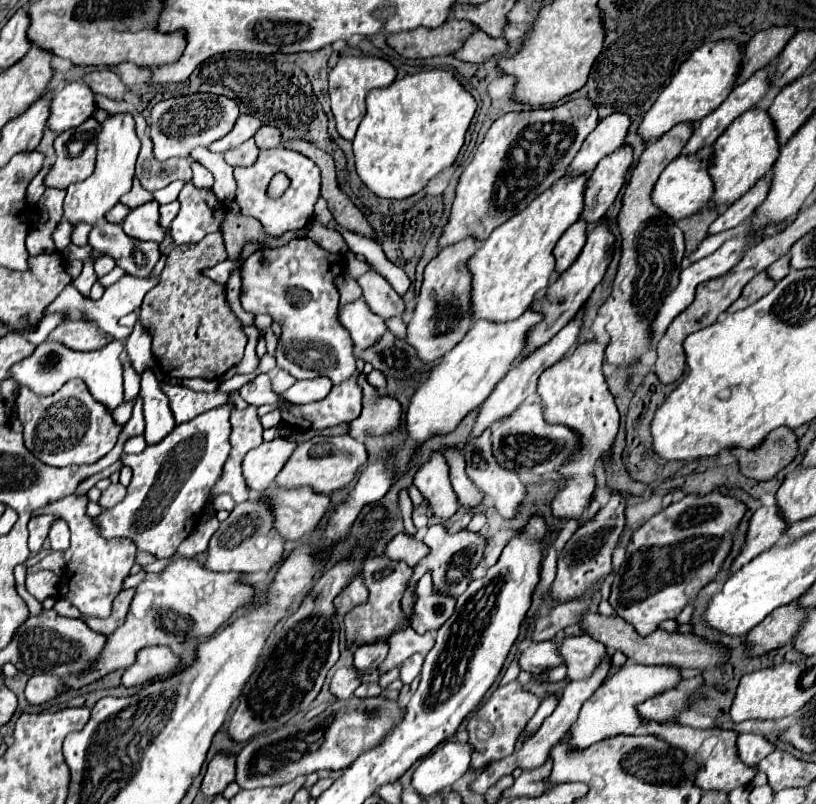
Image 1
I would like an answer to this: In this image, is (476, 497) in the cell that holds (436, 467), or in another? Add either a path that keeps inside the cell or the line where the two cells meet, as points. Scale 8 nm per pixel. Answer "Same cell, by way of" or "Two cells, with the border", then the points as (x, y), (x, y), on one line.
Two cells, with the border (442, 453), (443, 458), (445, 458), (447, 464), (449, 465), (449, 478), (453, 490), (456, 492), (457, 500), (460, 506)

